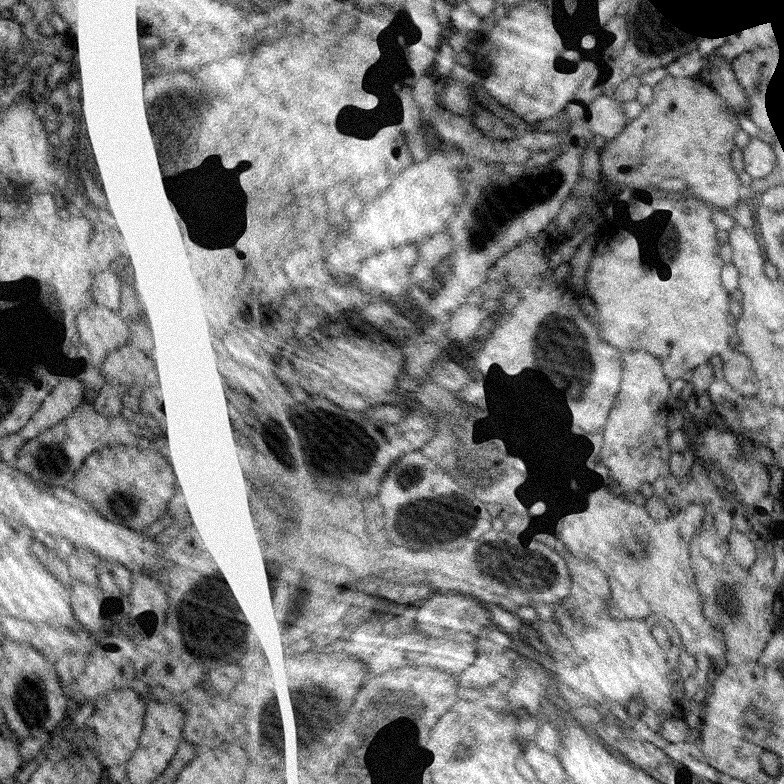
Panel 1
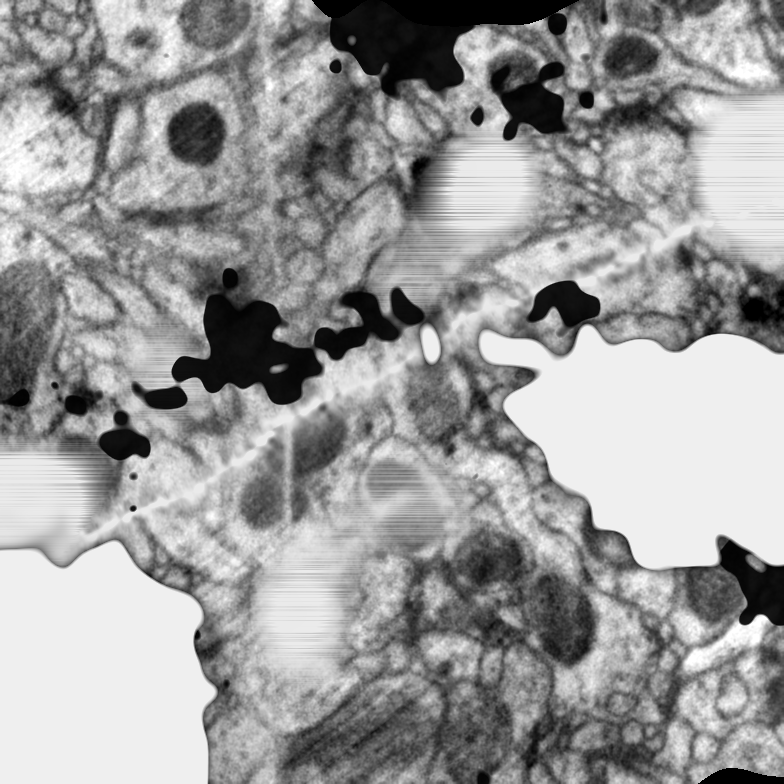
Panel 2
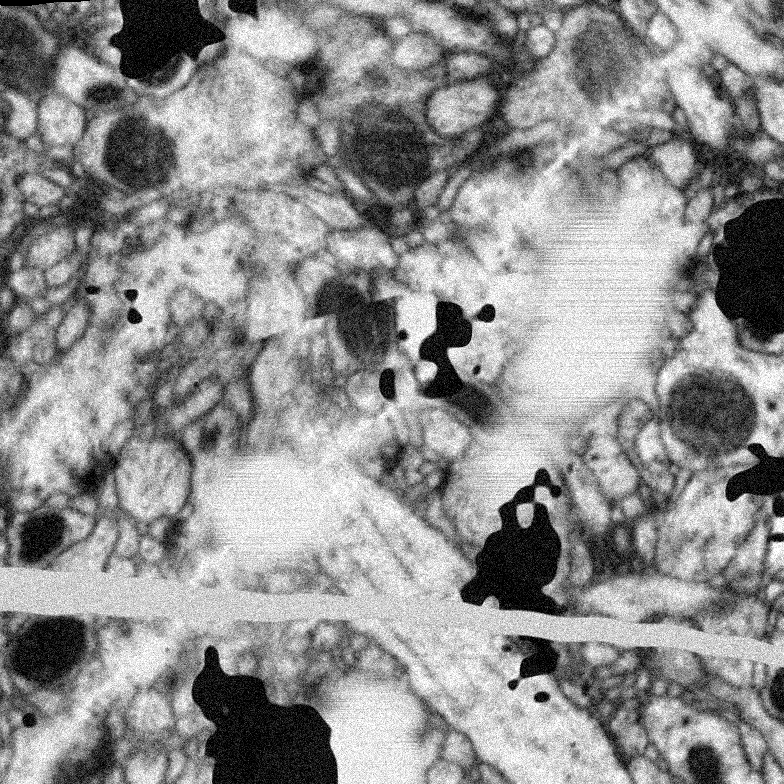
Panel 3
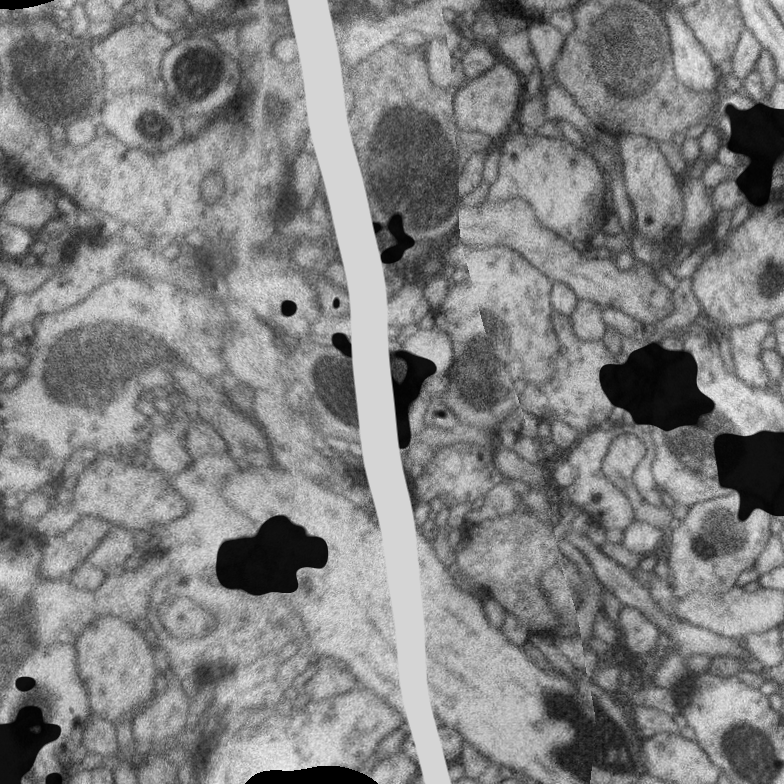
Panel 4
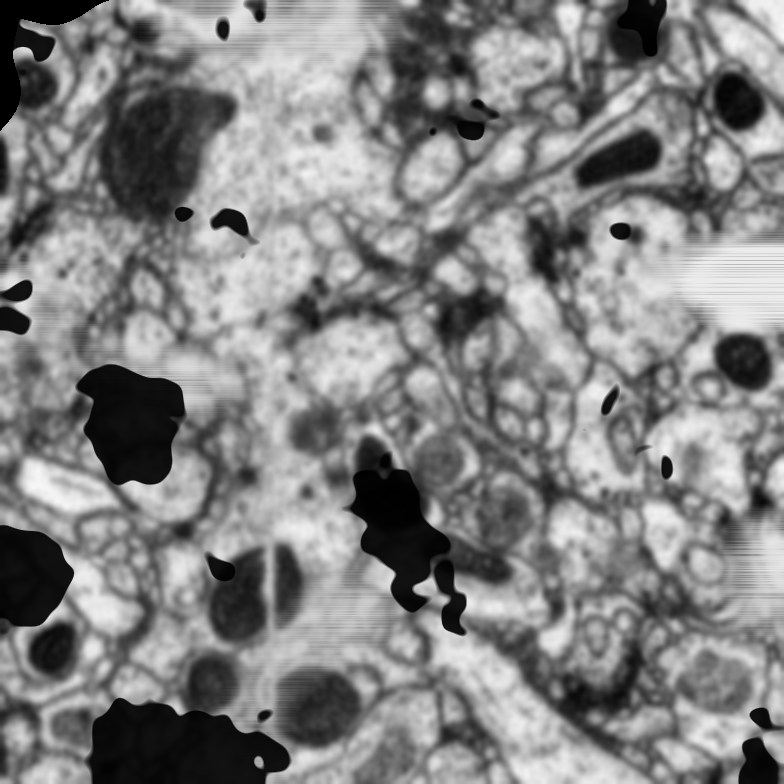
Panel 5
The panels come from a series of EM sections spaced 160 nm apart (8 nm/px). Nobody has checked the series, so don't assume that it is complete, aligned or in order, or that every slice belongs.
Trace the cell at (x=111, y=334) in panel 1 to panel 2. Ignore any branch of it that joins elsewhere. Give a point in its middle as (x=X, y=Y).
(x=85, y=301)

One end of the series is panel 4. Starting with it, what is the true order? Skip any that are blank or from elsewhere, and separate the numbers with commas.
4, 3, 5, 1, 2

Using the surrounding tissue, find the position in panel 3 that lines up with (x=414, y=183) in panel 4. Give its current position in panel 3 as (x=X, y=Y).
(x=373, y=147)

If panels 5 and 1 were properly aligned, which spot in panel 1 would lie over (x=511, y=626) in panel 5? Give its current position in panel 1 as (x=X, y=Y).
(x=543, y=618)

